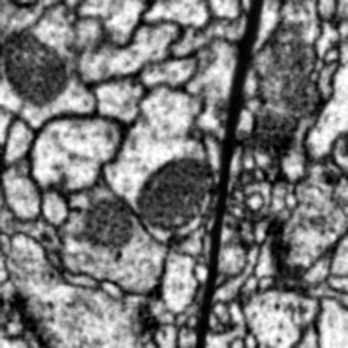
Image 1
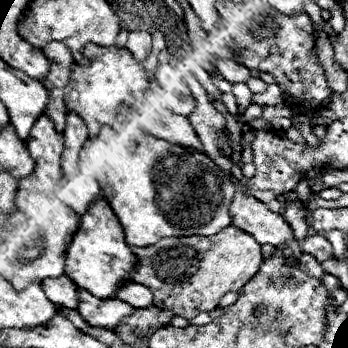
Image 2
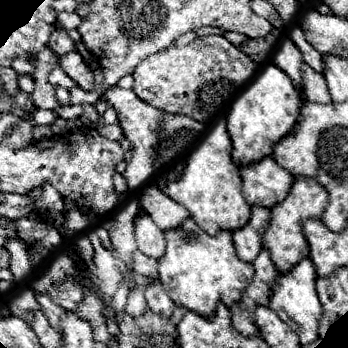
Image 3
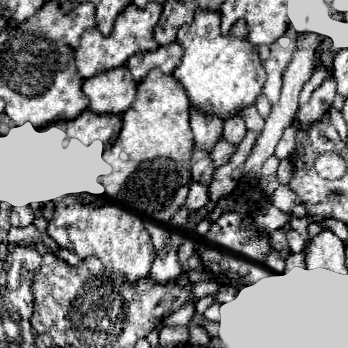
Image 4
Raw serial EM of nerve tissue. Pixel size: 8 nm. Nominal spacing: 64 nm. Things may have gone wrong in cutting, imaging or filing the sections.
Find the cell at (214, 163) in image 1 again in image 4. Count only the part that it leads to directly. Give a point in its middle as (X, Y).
(208, 130)

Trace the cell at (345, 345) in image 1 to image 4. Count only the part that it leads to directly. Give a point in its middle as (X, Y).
(325, 255)

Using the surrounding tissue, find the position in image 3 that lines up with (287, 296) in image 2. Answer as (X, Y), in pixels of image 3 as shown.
(115, 33)

